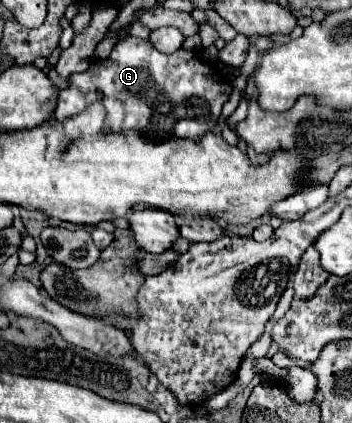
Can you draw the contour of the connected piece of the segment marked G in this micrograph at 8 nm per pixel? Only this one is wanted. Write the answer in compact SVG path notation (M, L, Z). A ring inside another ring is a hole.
M135 36L123 38L109 58L95 60L87 72L71 74L69 82L71 88L59 92L57 120L75 116L95 100L103 100L107 126L113 132L137 128L155 142L169 138L199 140L201 134L217 126L221 108L231 96L231 84L221 80L195 52L179 48L173 54L163 54L149 40Z

